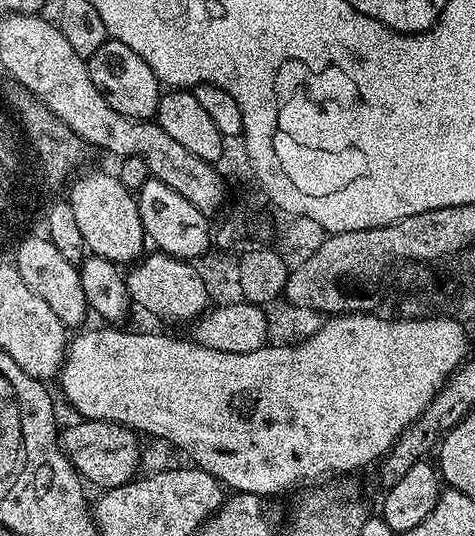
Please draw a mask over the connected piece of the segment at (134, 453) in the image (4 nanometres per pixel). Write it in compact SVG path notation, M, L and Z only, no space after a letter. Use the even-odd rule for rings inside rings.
M88 419L74 420L74 425L69 425L60 430L61 449L67 455L67 459L77 468L77 472L90 486L98 485L98 490L114 489L120 485L126 485L138 476L137 468L141 465L141 445L138 434L134 430L120 425L114 421L90 421Z

